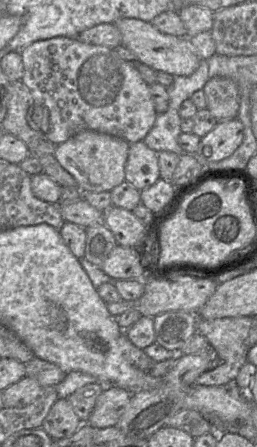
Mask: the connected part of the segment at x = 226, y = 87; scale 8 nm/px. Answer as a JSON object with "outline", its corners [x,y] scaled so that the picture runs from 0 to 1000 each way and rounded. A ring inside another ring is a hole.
{"outline":[[[879,172],[813,174],[790,195],[805,244],[848,268],[922,262],[930,244],[930,208],[922,188]]]}

